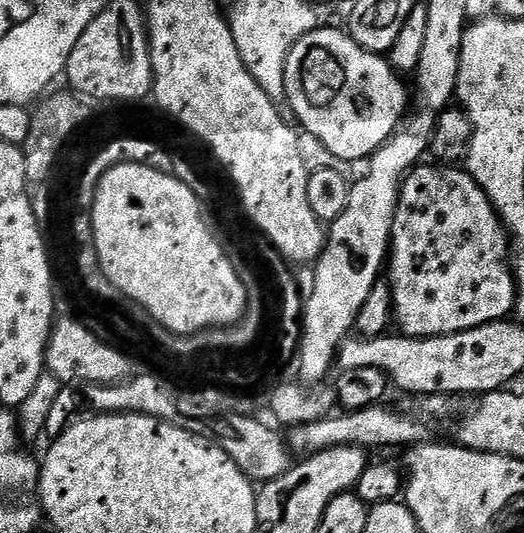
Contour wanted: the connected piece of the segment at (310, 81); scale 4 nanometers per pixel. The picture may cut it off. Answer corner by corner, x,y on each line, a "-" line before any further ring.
322,25
307,33
290,51
290,56
286,62
286,103
288,107
294,110
295,117
302,122
302,126
300,126
301,130
318,137
323,142
323,145
330,149
336,157
366,161
392,138
395,131
398,130
400,124
403,122
404,116
407,114
406,103
408,107
408,95
406,99
406,87
397,78
401,79
396,74
394,68
391,67
389,58
383,57
376,51
366,51
355,39
350,38
345,30
337,31
334,27
325,27
325,25

